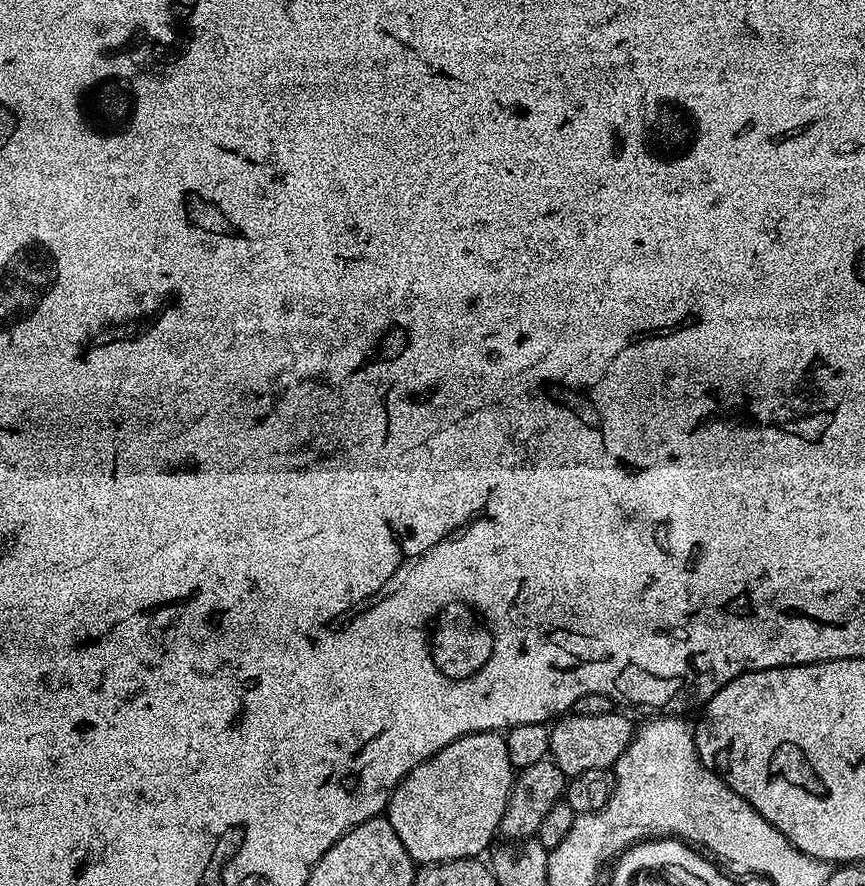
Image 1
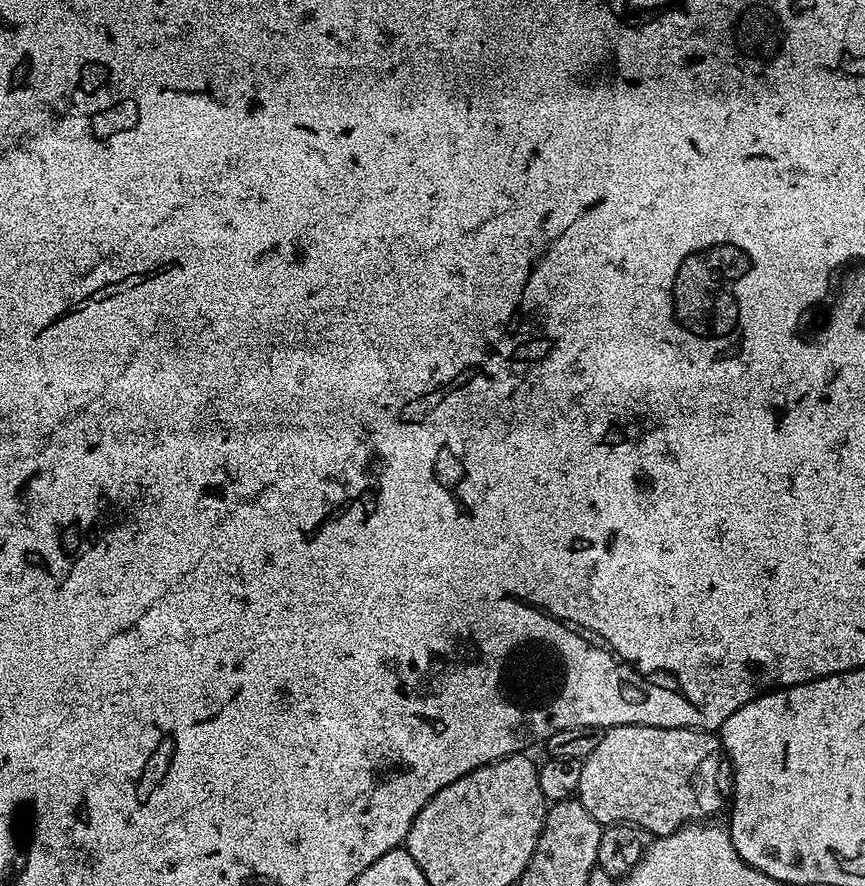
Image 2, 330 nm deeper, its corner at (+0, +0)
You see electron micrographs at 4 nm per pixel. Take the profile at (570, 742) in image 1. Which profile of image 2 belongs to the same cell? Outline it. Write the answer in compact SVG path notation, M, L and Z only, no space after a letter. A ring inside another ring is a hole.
M627 724L626 726L607 729L601 735L598 746L594 746L594 751L581 763L576 796L580 804L586 806L590 818L594 818L601 826L609 824L636 824L639 828L645 828L647 832L652 833L653 837L669 836L672 832L677 832L679 828L684 827L685 824L704 822L712 818L715 812L720 812L723 808L725 811L726 792L725 789L724 792L720 789L720 771L723 768L725 771L726 753L724 745L720 742L719 735L703 731L699 728L659 728L658 726Z

